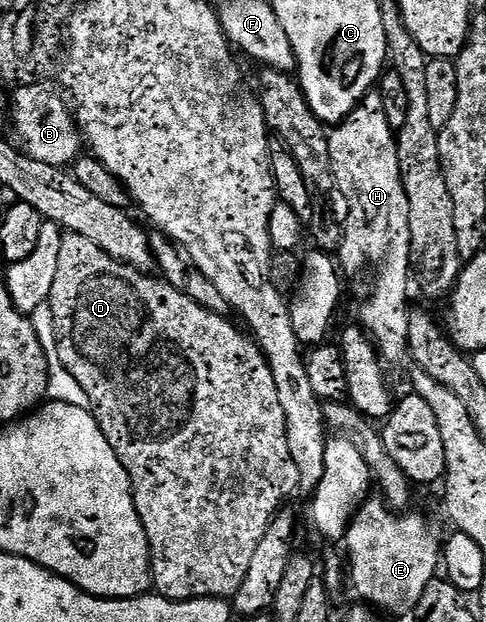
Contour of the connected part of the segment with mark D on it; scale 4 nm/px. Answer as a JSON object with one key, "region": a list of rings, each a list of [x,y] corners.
{"region":[[[72,233],[62,234],[59,269],[55,272],[55,285],[51,285],[47,304],[55,317],[59,361],[65,366],[67,373],[71,373],[75,381],[79,381],[83,393],[87,393],[89,407],[97,418],[97,424],[103,429],[111,449],[115,449],[123,469],[127,469],[129,484],[133,487],[135,509],[149,542],[149,564],[153,567],[152,590],[165,599],[174,599],[177,603],[188,599],[229,601],[239,585],[243,585],[243,577],[247,577],[247,569],[251,565],[251,556],[255,554],[255,549],[259,549],[259,541],[263,541],[267,525],[271,525],[278,511],[282,510],[284,503],[281,502],[298,490],[299,472],[295,469],[287,447],[287,423],[284,421],[283,405],[279,405],[275,377],[271,377],[269,363],[256,339],[244,330],[241,332],[232,323],[232,318],[216,315],[203,309],[201,305],[195,305],[191,297],[166,283],[164,278],[152,279],[153,277],[152,274],[136,271],[134,267],[103,253],[103,249],[99,249],[95,241],[87,241],[87,237]]]}

